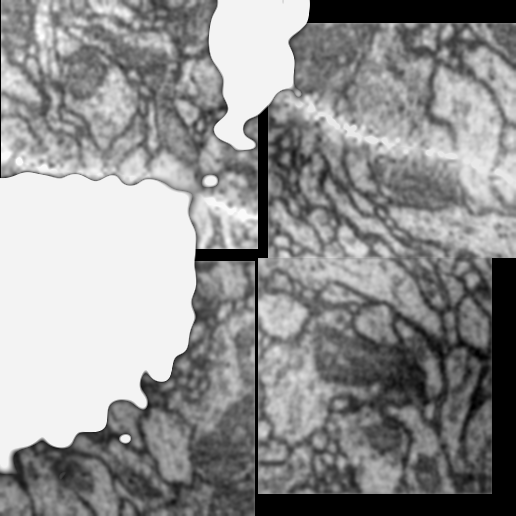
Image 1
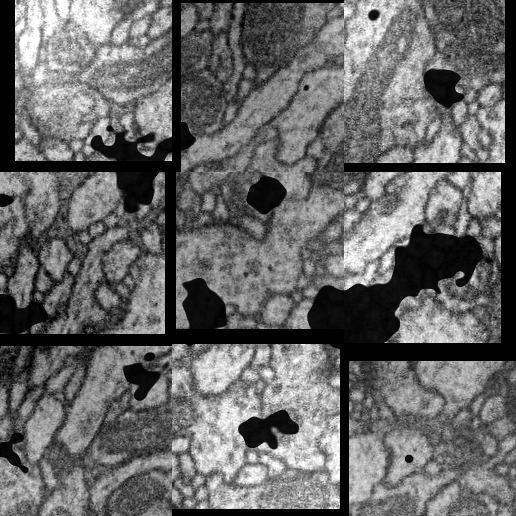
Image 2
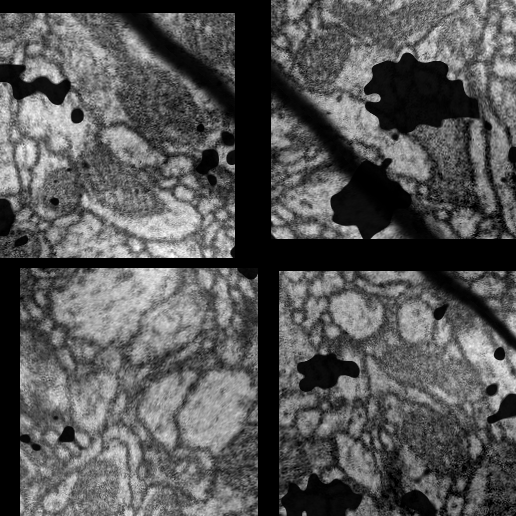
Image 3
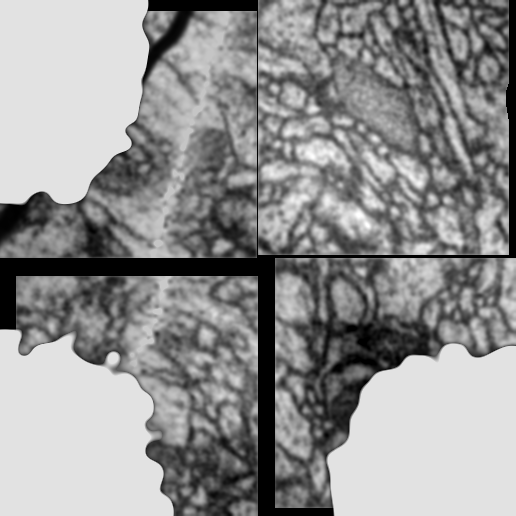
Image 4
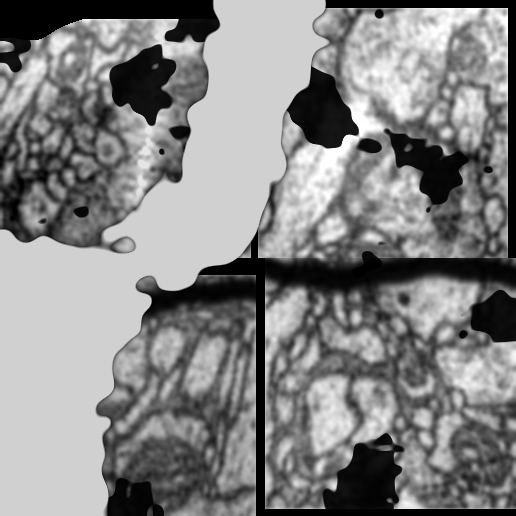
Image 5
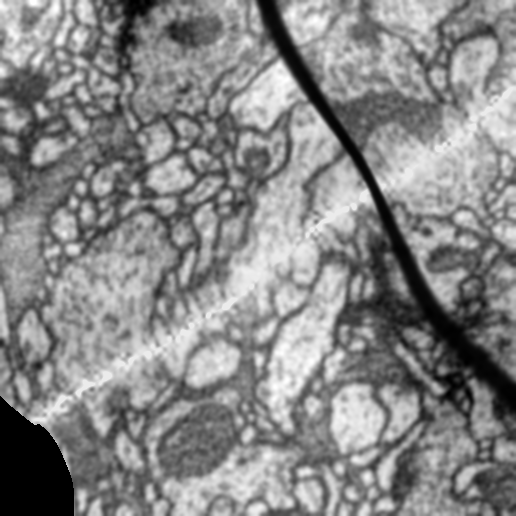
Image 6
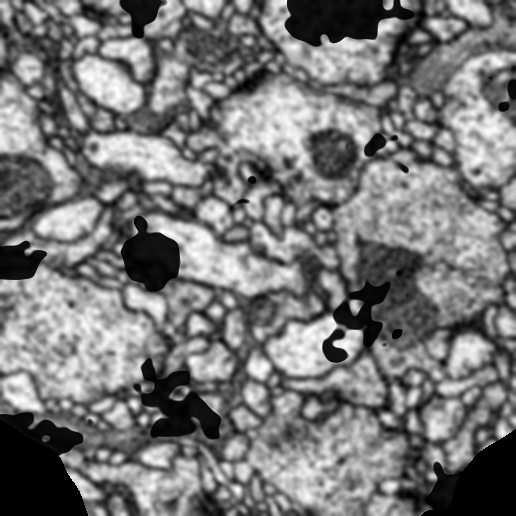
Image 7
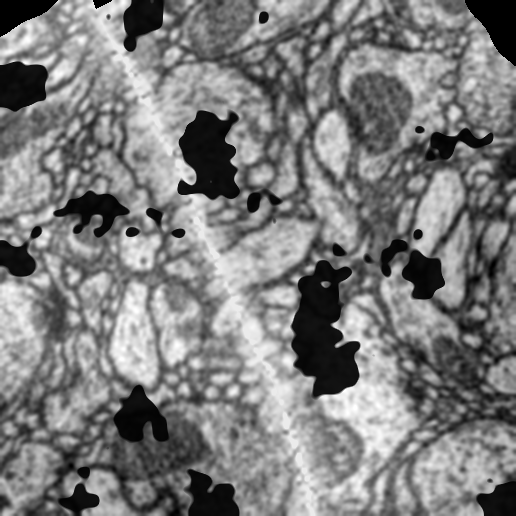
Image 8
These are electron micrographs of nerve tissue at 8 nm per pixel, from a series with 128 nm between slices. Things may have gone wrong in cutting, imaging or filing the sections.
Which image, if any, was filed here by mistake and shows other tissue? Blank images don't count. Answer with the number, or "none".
none

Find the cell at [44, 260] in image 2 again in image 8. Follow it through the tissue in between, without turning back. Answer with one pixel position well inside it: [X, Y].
[102, 125]

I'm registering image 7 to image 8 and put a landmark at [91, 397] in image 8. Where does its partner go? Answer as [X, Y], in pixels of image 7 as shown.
[370, 381]

